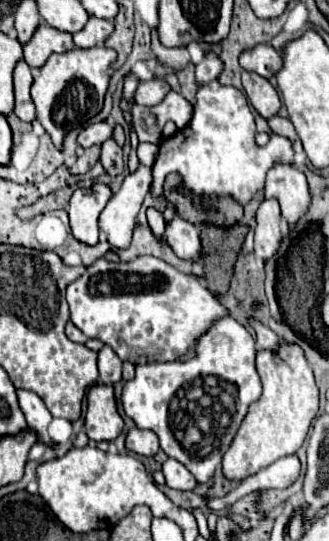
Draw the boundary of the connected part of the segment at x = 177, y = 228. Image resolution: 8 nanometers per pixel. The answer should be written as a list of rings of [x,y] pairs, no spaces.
[[[173,217],[165,225],[165,239],[177,257],[187,259],[187,261],[199,259],[201,241],[199,241],[199,229],[193,223],[189,223],[181,217]]]

